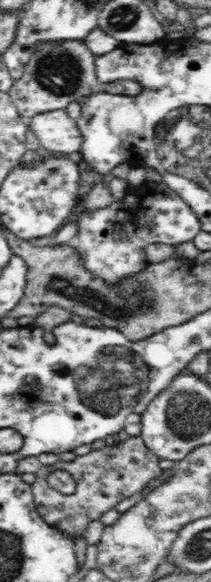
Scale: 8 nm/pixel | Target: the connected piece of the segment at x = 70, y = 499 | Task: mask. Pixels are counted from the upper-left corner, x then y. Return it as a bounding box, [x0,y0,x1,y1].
[30,436,163,538]

